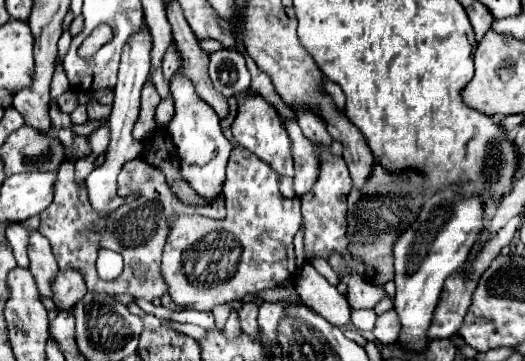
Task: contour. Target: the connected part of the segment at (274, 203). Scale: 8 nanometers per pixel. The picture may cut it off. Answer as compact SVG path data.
M234 146L224 194L226 194L226 218L212 220L204 216L176 216L172 220L172 232L164 246L162 256L162 278L168 286L172 300L180 308L194 308L194 310L212 310L218 304L242 300L248 294L258 294L264 290L276 290L292 282L294 268L296 268L296 254L294 254L294 234L300 228L300 200L298 198L284 198L278 190L280 174L274 172L266 162L256 158L246 148Z

